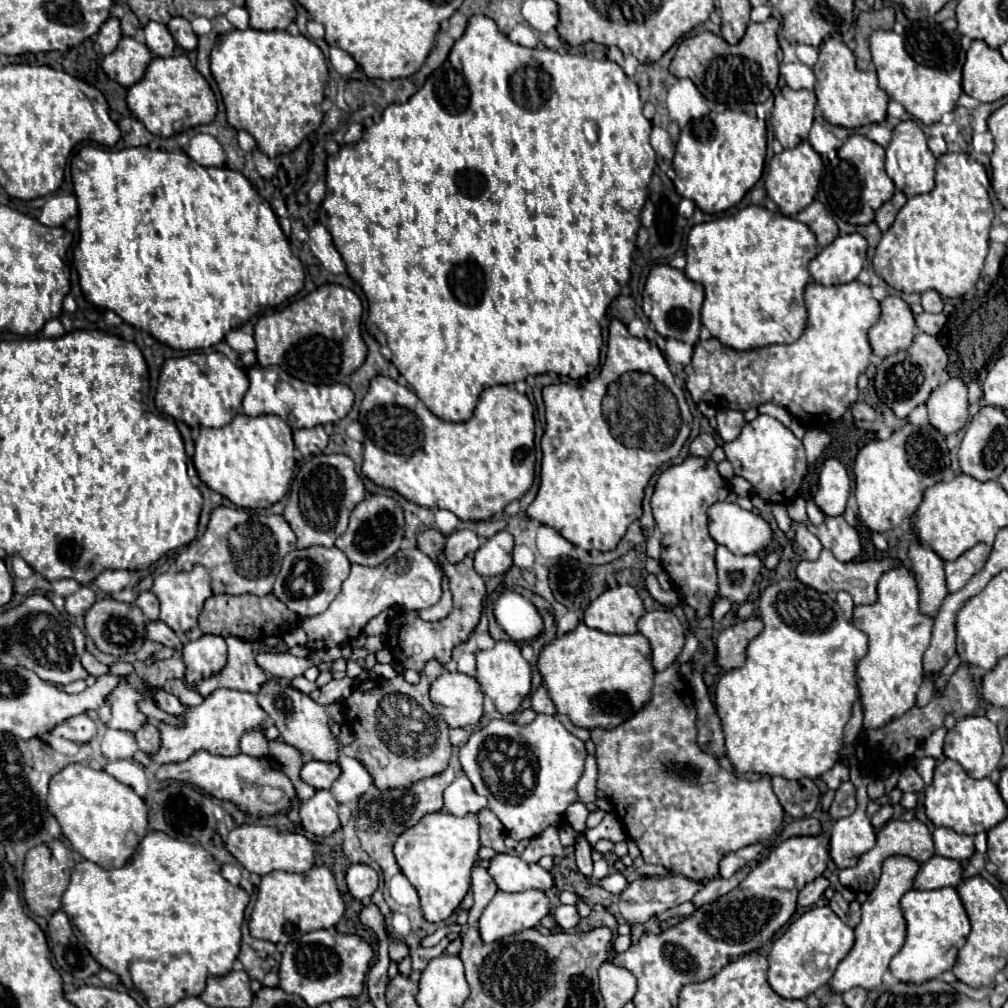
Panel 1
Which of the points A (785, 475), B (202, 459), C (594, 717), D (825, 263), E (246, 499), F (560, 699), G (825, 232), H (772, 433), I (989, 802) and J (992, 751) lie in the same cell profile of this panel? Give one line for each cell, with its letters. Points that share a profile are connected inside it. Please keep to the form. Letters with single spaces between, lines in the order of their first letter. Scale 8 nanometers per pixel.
A H
B E
C F
D
G
I
J

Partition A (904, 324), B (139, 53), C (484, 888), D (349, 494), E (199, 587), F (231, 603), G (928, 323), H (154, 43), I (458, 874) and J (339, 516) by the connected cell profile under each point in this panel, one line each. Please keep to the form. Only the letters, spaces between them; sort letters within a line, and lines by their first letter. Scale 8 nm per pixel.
A
B
C
D J
E
F
G
H
I

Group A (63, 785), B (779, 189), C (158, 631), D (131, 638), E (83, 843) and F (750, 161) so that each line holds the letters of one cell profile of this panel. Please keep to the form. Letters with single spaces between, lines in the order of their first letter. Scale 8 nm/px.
A E
B
C
D
F

